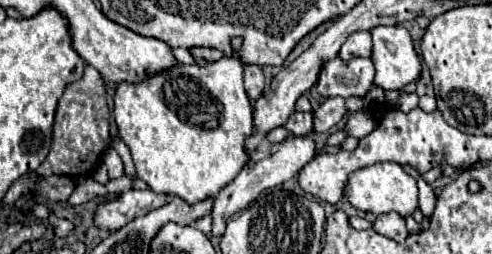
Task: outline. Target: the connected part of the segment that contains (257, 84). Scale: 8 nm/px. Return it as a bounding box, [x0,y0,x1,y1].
[244,66,264,100]

